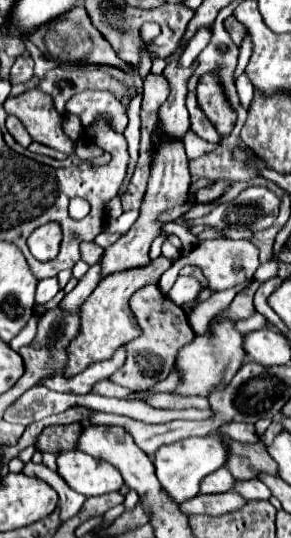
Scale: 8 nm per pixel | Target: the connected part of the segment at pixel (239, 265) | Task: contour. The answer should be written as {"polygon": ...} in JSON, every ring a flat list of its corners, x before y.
{"polygon":[[215,238,215,240,205,240,197,248,189,252,187,258,181,258,179,262,193,262,199,266,209,282,209,290,221,292,227,288,233,288,247,278,253,276,253,272,259,266,259,258,255,252,255,246,249,240,229,240,229,238]]}

